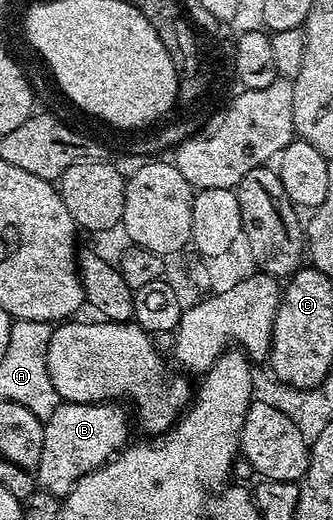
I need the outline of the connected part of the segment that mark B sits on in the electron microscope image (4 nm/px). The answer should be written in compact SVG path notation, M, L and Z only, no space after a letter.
M68 401L60 403L57 411L43 422L41 463L37 467L37 485L43 493L52 493L60 499L94 469L106 465L128 444L127 413L122 404L100 403L86 405Z

